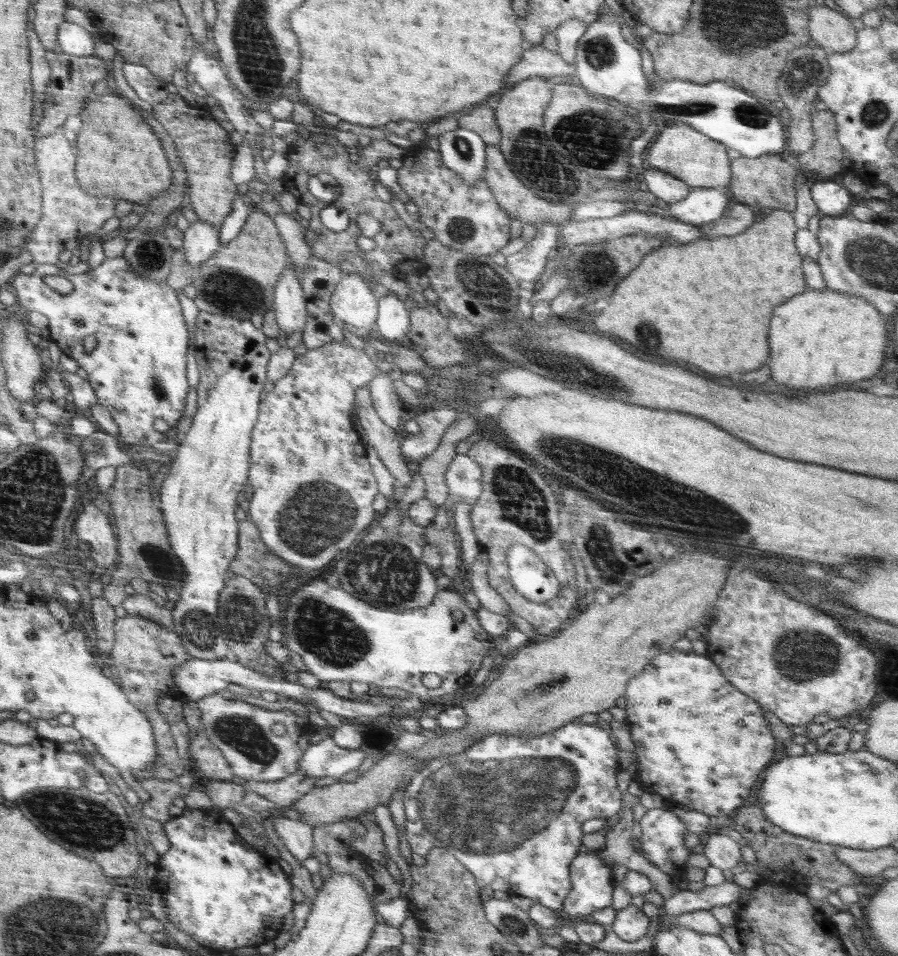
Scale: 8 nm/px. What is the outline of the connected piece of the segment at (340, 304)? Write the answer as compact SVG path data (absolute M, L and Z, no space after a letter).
M361 274L344 275L330 298L331 311L340 323L350 329L368 329L374 324L376 316L376 298L369 286L360 278Z

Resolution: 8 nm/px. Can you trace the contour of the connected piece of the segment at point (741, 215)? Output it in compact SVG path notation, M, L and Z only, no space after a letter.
M738 201L730 204L722 217L710 223L700 225L704 239L722 236L737 236L754 223L756 210Z

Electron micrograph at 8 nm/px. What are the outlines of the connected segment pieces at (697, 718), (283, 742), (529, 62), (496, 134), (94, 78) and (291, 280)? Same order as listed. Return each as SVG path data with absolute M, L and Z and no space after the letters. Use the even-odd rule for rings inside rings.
M671 648L668 652L664 652L655 656L649 660L648 666L641 672L640 675L636 675L631 682L628 683L628 687L625 689L624 696L626 698L626 720L631 740L635 746L635 752L637 756L637 763L633 769L634 776L638 783L641 785L641 790L644 792L650 792L650 794L658 794L666 800L676 800L677 804L683 804L688 806L692 810L697 810L710 816L731 816L733 812L740 806L744 806L753 797L756 780L758 780L758 774L764 771L770 763L773 762L774 750L776 741L770 730L770 724L766 720L764 713L761 711L760 706L751 700L748 696L739 692L734 688L725 676L721 675L719 668L703 653L696 652L680 652Z
M218 693L202 698L198 703L198 708L202 713L201 731L206 738L222 752L224 759L228 762L236 780L255 780L263 783L274 783L277 780L285 779L299 770L301 760L309 750L309 739L305 726L298 726L296 716L289 709L267 710L260 706L252 706L240 700L225 700ZM282 723L286 726L286 734L277 736L272 732L274 724Z
M541 44L530 46L522 53L522 62L516 64L506 78L505 86L514 86L516 82L526 80L529 76L539 74L542 77L568 76L575 72L569 62L566 62L558 52L544 49Z
M484 104L476 106L470 111L470 114L458 114L457 126L479 133L488 146L497 145L500 142L501 134L493 109L493 104Z
M58 50L56 53L51 51L50 54L47 55L47 59L49 60L49 65L51 66L51 75L50 82L47 84L45 90L43 117L42 120L40 120L40 128L38 128L38 138L42 138L42 136L47 137L54 132L58 132L60 130L60 126L62 126L63 122L70 115L78 115L83 109L83 106L85 106L87 99L93 95L94 84L96 84L96 82L100 82L100 80L106 80L108 74L106 69L107 64L94 54L83 57L64 54Z
M292 263L282 273L274 296L275 319L280 332L290 336L293 332L303 332L307 317L306 300L302 280L292 269Z

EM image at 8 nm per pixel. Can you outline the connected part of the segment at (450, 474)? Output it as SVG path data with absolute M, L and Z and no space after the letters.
M455 453L447 471L445 481L449 488L449 498L454 502L473 505L482 494L482 471L467 454Z

